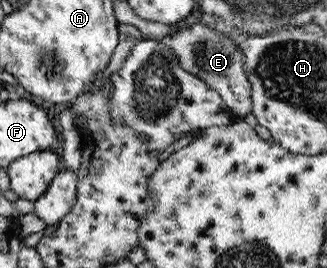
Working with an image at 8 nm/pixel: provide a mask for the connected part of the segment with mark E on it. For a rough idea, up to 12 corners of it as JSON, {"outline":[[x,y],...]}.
{"outline":[[202,21],[159,38],[187,73],[252,113],[244,55]]}

